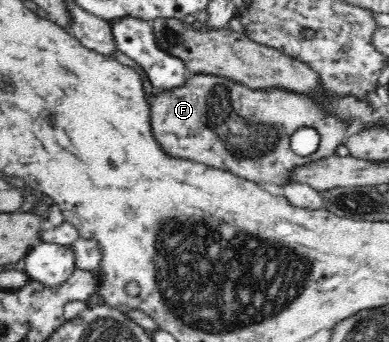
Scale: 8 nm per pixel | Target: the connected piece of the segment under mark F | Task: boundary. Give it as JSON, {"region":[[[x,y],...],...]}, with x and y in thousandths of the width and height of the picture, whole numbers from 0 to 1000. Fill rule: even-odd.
{"region":[[[488,216],[463,257],[411,266],[386,307],[391,392],[432,456],[571,491],[668,538],[704,535],[725,544],[746,535],[751,494],[859,453],[864,436],[913,380],[905,374],[913,354],[874,354],[843,330],[835,322],[835,292],[825,287],[761,275],[730,257],[648,263],[602,234],[548,216]],[[776,371],[807,374],[823,389],[817,439],[792,456],[756,450],[743,424],[748,392]]]}

